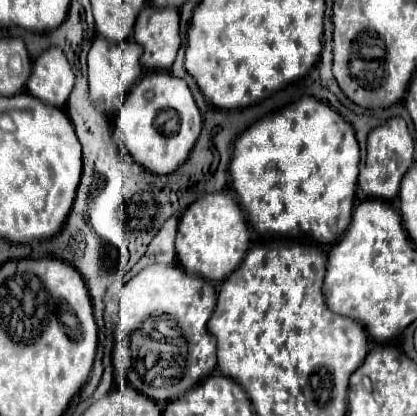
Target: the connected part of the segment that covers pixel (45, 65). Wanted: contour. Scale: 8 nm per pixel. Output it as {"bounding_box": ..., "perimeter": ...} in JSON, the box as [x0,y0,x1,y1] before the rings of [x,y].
{"bounding_box":[27,47,75,109],"perimeter":[[[51,47],[35,59],[31,77],[27,79],[27,91],[43,103],[61,109],[69,99],[73,83],[75,75],[67,63],[67,57],[61,49]]]}

